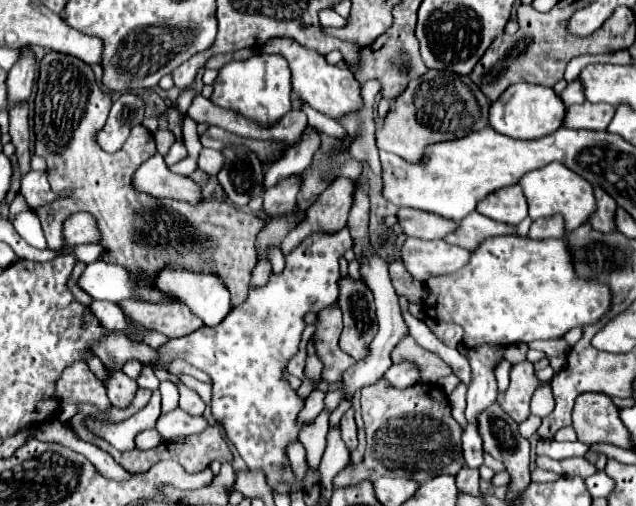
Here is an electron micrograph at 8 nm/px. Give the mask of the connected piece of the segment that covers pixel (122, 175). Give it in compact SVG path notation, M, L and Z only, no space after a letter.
M49 51L39 61L39 79L37 79L37 95L35 95L35 115L33 115L33 131L35 131L35 155L43 157L47 161L47 175L51 191L61 193L63 189L69 189L71 195L59 197L53 203L39 207L35 213L41 219L45 239L49 249L61 249L65 247L65 237L61 235L61 227L69 215L77 211L85 211L97 219L97 231L99 231L99 245L105 249L101 255L101 261L123 265L137 281L133 287L133 299L141 301L153 301L153 303L173 303L177 301L169 293L161 293L161 289L153 287L153 279L157 277L157 271L163 271L163 267L179 267L189 269L197 273L211 273L217 275L225 287L231 293L231 305L239 307L245 301L247 295L247 281L251 275L251 269L255 267L255 237L265 225L265 221L253 213L239 211L233 203L225 201L207 201L199 205L191 205L185 201L173 201L173 199L153 199L151 195L145 195L133 187L133 171L141 167L151 155L155 155L155 141L153 135L145 127L133 127L129 141L117 151L117 153L105 153L97 143L97 131L105 125L107 113L111 107L111 95L109 91L99 89L95 73L91 65L85 61Z

